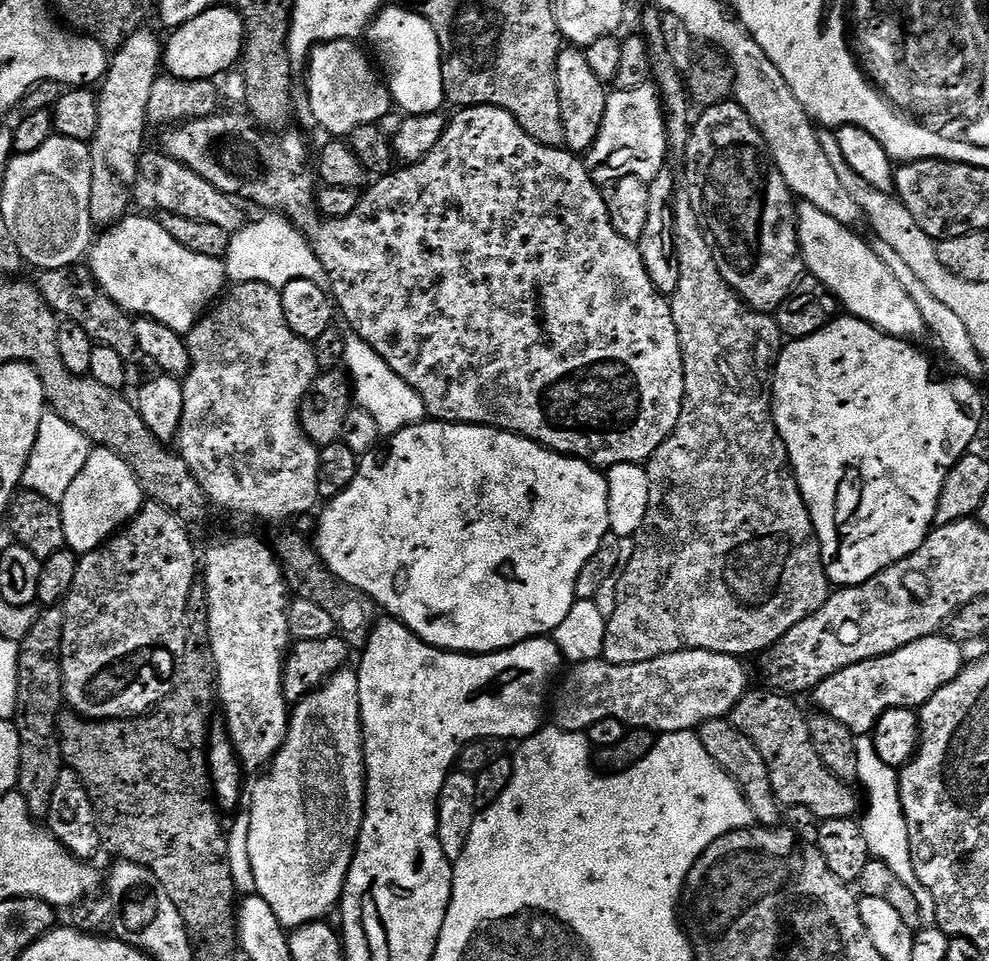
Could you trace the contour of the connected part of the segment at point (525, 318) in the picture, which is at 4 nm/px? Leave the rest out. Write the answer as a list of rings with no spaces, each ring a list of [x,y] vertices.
[[[489,104],[464,106],[453,120],[447,121],[438,146],[417,164],[410,164],[379,177],[361,195],[360,204],[346,218],[330,220],[318,215],[316,191],[318,180],[304,165],[308,144],[294,130],[269,134],[253,123],[248,114],[242,116],[207,116],[173,127],[164,136],[163,151],[194,174],[206,178],[210,186],[226,195],[249,200],[260,210],[283,213],[307,237],[314,254],[328,272],[328,283],[335,307],[348,319],[351,331],[363,338],[373,350],[401,376],[422,398],[424,411],[433,420],[450,424],[478,424],[524,436],[562,456],[587,460],[597,470],[619,464],[639,464],[651,460],[662,442],[676,428],[680,407],[684,405],[684,363],[680,353],[678,330],[674,326],[671,303],[655,288],[643,265],[643,256],[633,241],[622,238],[614,230],[608,213],[608,202],[601,185],[592,181],[588,167],[579,155],[563,147],[547,148],[540,144],[506,110]]]

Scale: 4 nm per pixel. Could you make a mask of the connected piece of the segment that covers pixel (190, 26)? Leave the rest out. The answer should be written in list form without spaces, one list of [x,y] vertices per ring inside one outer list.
[[[210,7],[169,36],[163,47],[163,67],[169,75],[186,81],[217,79],[233,65],[235,67],[243,56],[244,21],[233,7]]]

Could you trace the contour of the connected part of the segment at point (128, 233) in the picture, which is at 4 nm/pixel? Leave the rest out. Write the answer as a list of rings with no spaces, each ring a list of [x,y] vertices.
[[[148,214],[136,215],[140,216],[126,215],[120,223],[105,229],[101,233],[102,236],[95,237],[92,247],[89,249],[89,273],[100,290],[116,301],[117,306],[124,309],[126,313],[135,314],[134,312],[137,312],[135,314],[137,317],[157,320],[170,326],[170,330],[187,334],[196,325],[197,319],[205,315],[213,301],[225,291],[225,261],[192,253],[163,229],[159,219]]]

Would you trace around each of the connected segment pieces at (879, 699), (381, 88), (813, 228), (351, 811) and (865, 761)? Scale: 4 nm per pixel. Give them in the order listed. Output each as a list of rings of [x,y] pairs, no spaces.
[[[944,634],[927,636],[910,646],[902,646],[885,656],[858,662],[846,670],[838,670],[812,689],[810,699],[819,711],[833,716],[846,726],[853,736],[871,733],[887,711],[895,708],[919,710],[938,690],[950,683],[966,667],[964,652],[957,641]]]
[[[355,39],[332,40],[313,48],[307,61],[308,108],[312,116],[333,137],[344,138],[363,124],[378,124],[388,112],[393,111],[392,94],[387,83],[376,73],[368,56],[356,45]]]
[[[804,202],[798,208],[798,231],[803,267],[827,286],[829,292],[836,297],[847,315],[852,315],[857,320],[866,321],[884,335],[901,338],[909,337],[914,324],[919,325],[921,323],[919,310],[912,302],[912,298],[906,294],[901,284],[898,284],[898,280],[886,268],[885,263],[878,258],[873,250],[873,245],[868,240],[867,242],[864,240],[856,241],[851,227],[836,221],[830,214],[823,213],[816,206]]]
[[[348,671],[336,672],[315,692],[295,701],[288,721],[288,737],[270,767],[259,777],[261,780],[253,786],[252,809],[246,812],[255,895],[266,902],[271,919],[287,930],[323,921],[327,917],[324,915],[339,905],[364,821],[366,777],[358,678],[355,671]]]
[[[862,744],[857,747],[857,752],[859,764],[856,780],[858,784],[862,784],[868,798],[868,810],[860,824],[866,834],[869,855],[889,866],[895,879],[915,883],[917,879],[913,870],[912,844],[909,842],[908,823],[901,806],[899,775],[893,767],[880,759],[873,747],[866,748]]]

